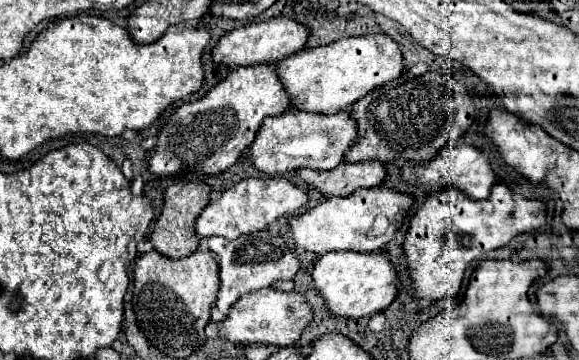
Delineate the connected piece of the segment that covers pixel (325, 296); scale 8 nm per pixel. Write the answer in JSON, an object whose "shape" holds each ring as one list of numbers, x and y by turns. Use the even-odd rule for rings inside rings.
{"shape":[[328,252,316,260,312,278,318,294,326,302,326,310,332,316,344,318,362,318,382,312,386,306,390,306,398,292,396,270,384,254]]}

